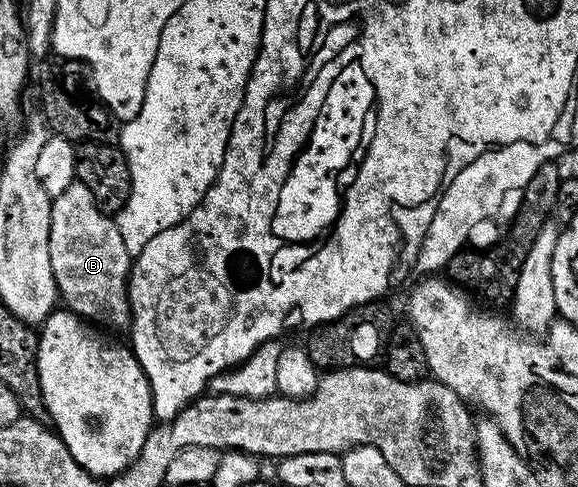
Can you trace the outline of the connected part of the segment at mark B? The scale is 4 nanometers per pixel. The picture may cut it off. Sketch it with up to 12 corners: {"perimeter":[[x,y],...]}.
{"perimeter":[[72,182],[52,199],[50,268],[89,323],[130,322],[115,217]]}

